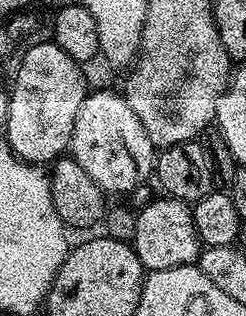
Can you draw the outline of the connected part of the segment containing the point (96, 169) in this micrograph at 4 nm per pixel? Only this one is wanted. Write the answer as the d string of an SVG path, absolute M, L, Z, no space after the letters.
M93 91L86 94L79 114L75 116L75 129L71 144L71 157L99 185L102 191L124 196L154 174L155 148L147 137L147 129L135 117L124 94L113 91Z

